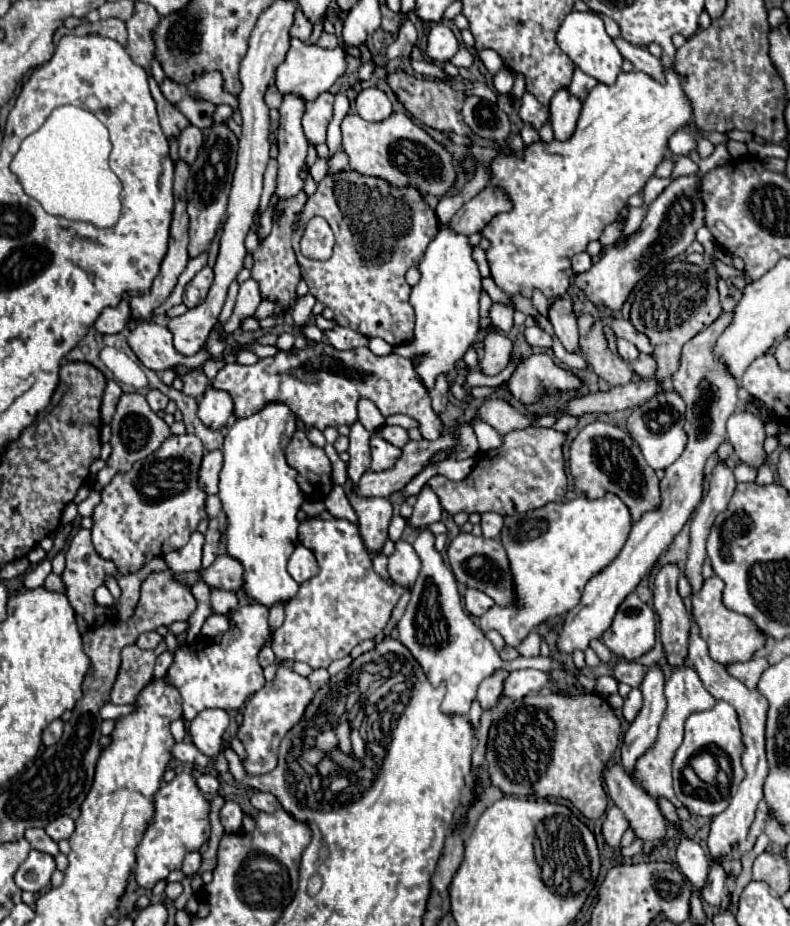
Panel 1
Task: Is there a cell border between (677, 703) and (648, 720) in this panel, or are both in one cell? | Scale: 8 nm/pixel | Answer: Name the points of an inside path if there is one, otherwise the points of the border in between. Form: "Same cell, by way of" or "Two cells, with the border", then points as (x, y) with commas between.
Two cells, with the border (634, 777), (638, 759), (652, 749), (659, 733), (659, 724), (667, 707), (665, 680)

